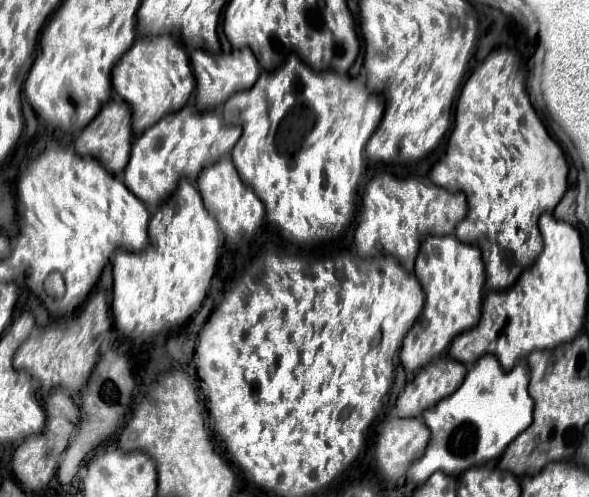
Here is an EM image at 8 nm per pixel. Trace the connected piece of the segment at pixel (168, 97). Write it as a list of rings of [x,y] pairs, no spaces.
[[[172,35],[138,39],[112,69],[112,85],[116,93],[132,107],[132,129],[136,135],[140,135],[172,109],[178,111],[184,107],[192,97],[194,75],[184,43]]]

